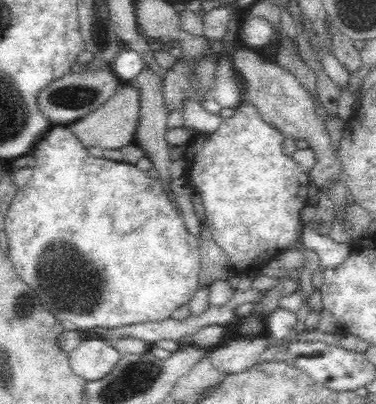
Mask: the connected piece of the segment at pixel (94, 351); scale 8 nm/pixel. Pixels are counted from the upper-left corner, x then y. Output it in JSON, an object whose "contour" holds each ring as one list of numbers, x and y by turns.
{"contour":[[93,335,68,353,72,371,88,382,105,378,113,371,120,356,115,346]]}

